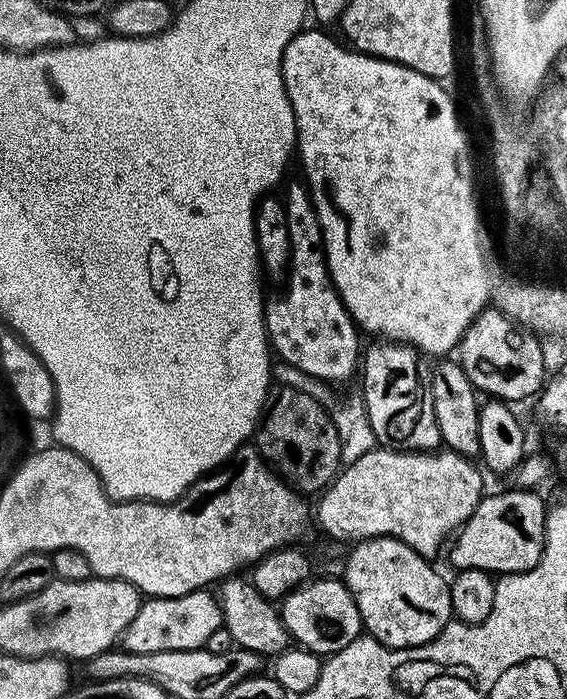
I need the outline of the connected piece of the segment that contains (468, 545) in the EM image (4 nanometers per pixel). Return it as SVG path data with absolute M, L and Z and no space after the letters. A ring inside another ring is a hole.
M519 486L513 489L513 492L496 492L493 496L488 494L481 498L474 514L470 514L468 521L455 533L447 549L453 569L473 568L509 576L512 572L530 570L542 558L544 523L548 517L546 503L539 491Z

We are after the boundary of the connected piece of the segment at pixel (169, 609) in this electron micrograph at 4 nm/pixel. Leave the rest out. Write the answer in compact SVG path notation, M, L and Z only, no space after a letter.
M200 589L172 599L161 596L147 597L121 637L121 645L132 653L197 650L205 647L223 625L220 603L211 591Z

